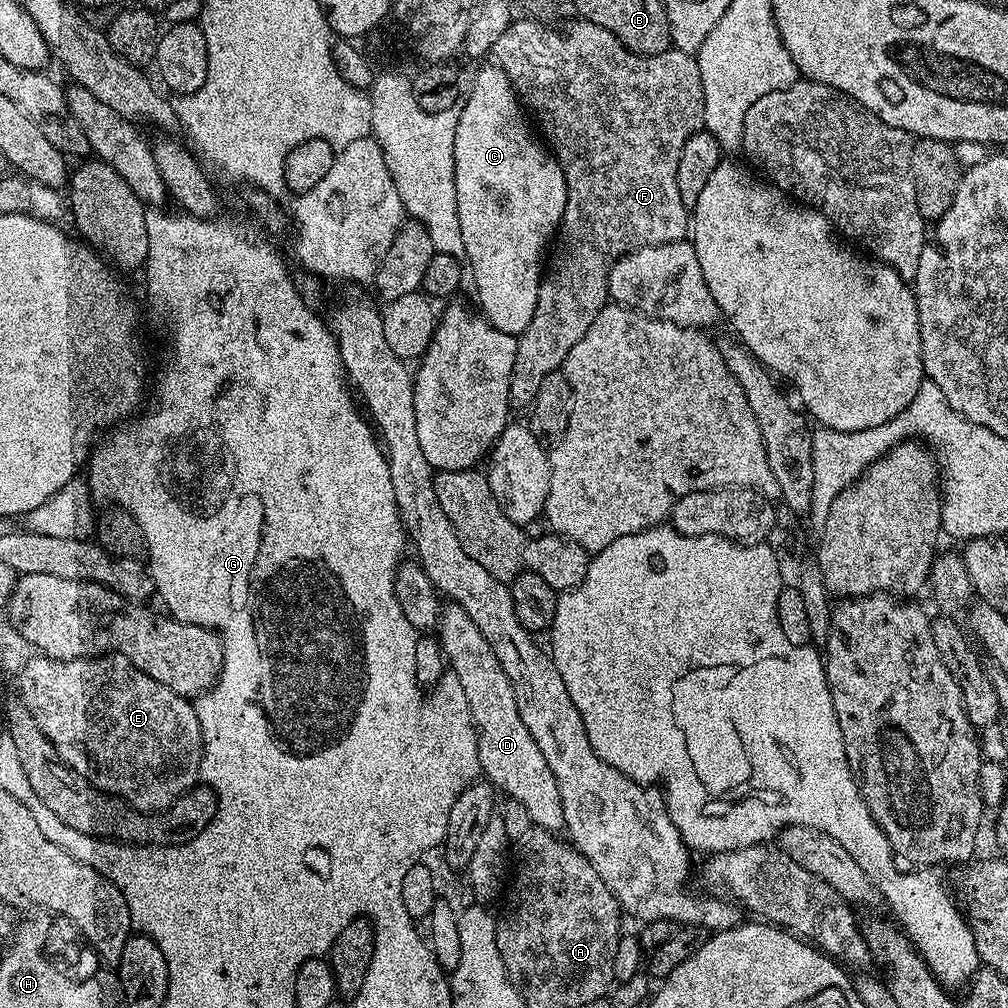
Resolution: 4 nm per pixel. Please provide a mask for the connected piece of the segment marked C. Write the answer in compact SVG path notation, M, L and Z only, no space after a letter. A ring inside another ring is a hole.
M488 62L485 68L480 68L476 72L476 77L472 80L472 89L467 89L466 95L462 100L458 126L454 130L454 182L456 183L456 193L458 194L458 222L462 226L462 243L466 245L467 263L472 263L470 268L470 280L476 283L476 296L480 299L478 303L479 311L488 319L495 328L502 330L506 334L519 337L520 333L530 326L530 318L534 318L534 306L538 306L538 290L542 279L542 265L546 260L546 253L553 243L554 237L563 221L564 211L566 210L566 178L562 174L562 166L551 151L538 139L533 125L528 125L529 117L520 103L510 78L495 63Z

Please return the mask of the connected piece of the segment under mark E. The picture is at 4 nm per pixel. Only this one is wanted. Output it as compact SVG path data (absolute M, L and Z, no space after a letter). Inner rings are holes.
M110 652L107 656L89 656L83 660L50 660L46 656L36 654L26 662L26 666L22 667L18 681L20 681L20 693L18 693L20 703L26 706L26 710L30 710L34 722L38 722L42 734L46 734L46 738L54 746L61 760L69 764L78 775L86 778L98 790L122 798L130 806L143 812L163 812L183 792L189 792L191 788L197 787L200 780L200 759L204 753L204 743L195 707L185 697L174 694L174 690L162 686L162 682L154 682L150 674L142 674L142 670L138 670L138 666L134 666L134 662L130 662L124 656Z

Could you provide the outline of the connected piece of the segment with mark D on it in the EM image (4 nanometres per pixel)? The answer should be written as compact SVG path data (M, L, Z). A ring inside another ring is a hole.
M448 602L441 607L439 632L440 648L444 651L445 658L448 659L447 667L456 675L458 682L462 682L462 690L466 693L466 702L470 706L472 715L472 725L476 727L476 741L483 775L507 799L522 802L522 806L526 806L526 814L530 814L535 827L559 833L564 828L564 811L562 810L562 798L558 794L558 782L554 782L554 774L550 771L550 766L546 766L546 757L542 755L542 750L538 750L538 742L534 742L530 730L526 730L526 722L522 722L522 714L518 714L514 686L510 686L510 678L506 678L506 670L502 670L502 662L498 662L498 654L494 654L482 630L474 626L474 618L470 618L470 614L466 614L466 610L462 610L460 604Z

